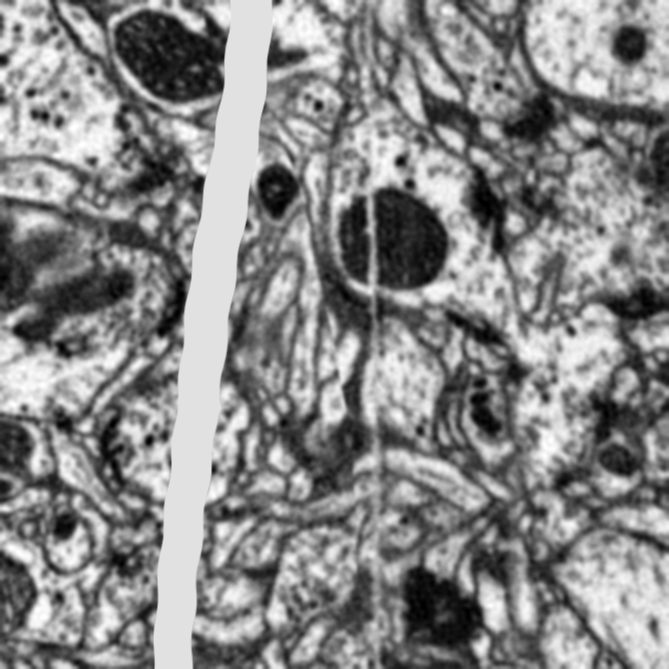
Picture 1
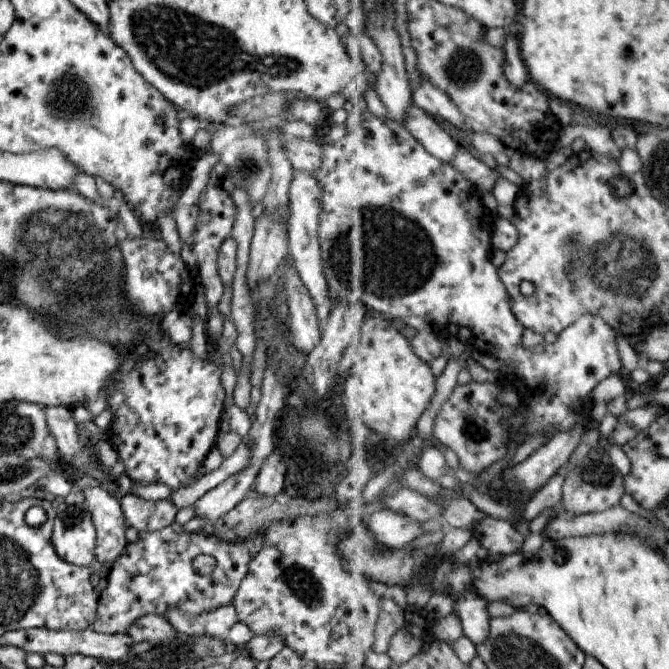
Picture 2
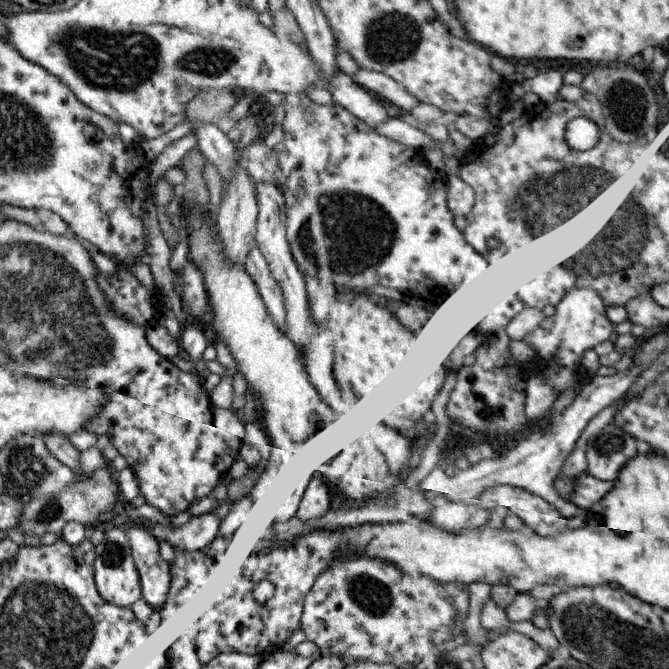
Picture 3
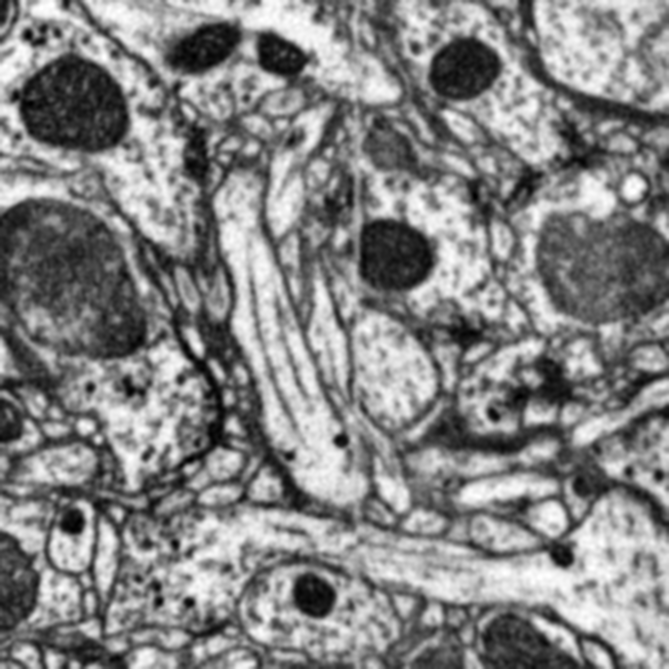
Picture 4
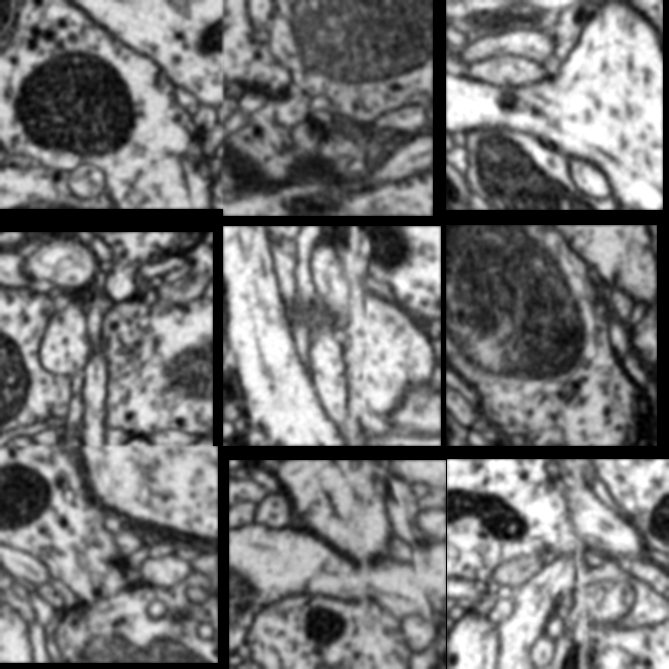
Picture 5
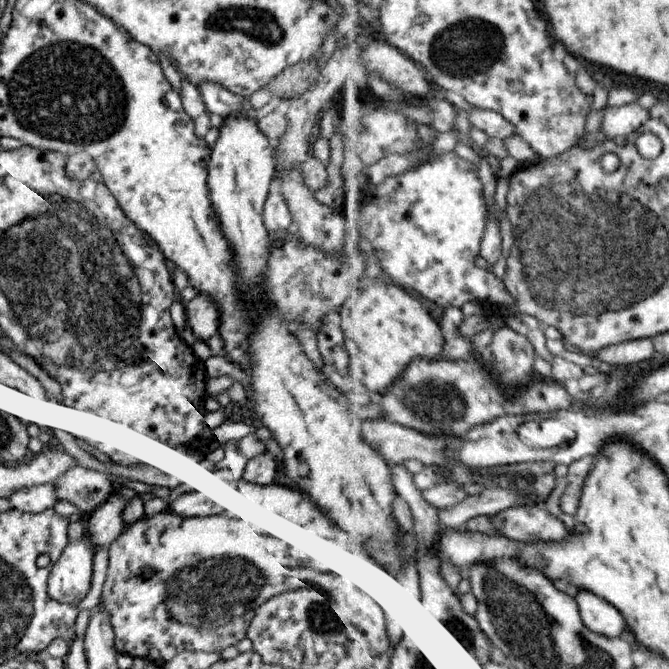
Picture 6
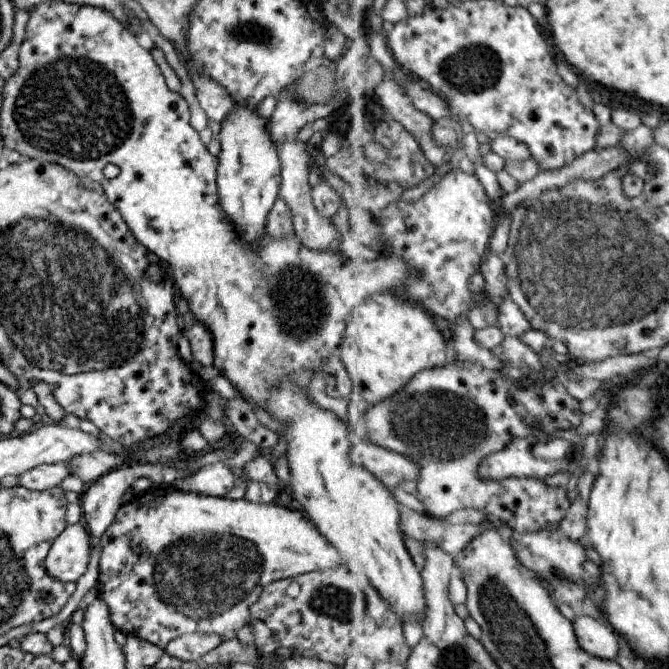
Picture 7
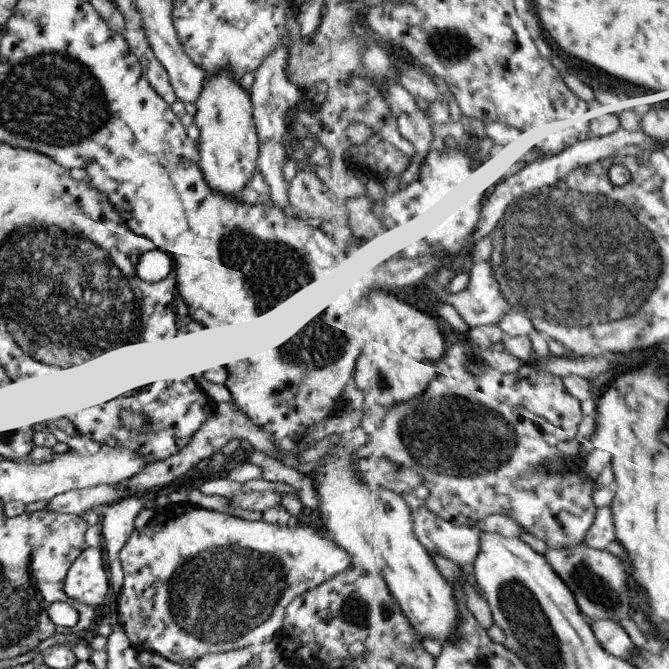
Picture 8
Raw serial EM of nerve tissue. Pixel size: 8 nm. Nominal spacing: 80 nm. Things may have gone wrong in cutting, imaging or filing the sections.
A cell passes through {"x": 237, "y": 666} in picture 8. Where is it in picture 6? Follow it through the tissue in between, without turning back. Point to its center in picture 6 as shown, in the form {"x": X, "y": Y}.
{"x": 183, "y": 665}

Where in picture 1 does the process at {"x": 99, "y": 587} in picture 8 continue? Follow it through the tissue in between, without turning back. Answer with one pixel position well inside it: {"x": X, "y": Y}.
{"x": 67, "y": 547}

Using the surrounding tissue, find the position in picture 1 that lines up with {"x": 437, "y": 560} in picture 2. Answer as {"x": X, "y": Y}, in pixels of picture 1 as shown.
{"x": 456, "y": 549}

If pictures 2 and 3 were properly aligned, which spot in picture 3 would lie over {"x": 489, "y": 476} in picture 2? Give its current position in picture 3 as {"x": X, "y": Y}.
{"x": 507, "y": 454}

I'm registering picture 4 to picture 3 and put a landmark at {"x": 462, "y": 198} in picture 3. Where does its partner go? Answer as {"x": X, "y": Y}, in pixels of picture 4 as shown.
{"x": 506, "y": 239}

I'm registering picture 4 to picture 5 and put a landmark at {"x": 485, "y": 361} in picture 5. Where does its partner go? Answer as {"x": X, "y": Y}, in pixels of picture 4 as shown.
{"x": 49, "y": 347}

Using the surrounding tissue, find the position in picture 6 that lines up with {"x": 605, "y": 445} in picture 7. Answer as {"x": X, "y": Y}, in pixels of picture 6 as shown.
{"x": 598, "y": 431}

